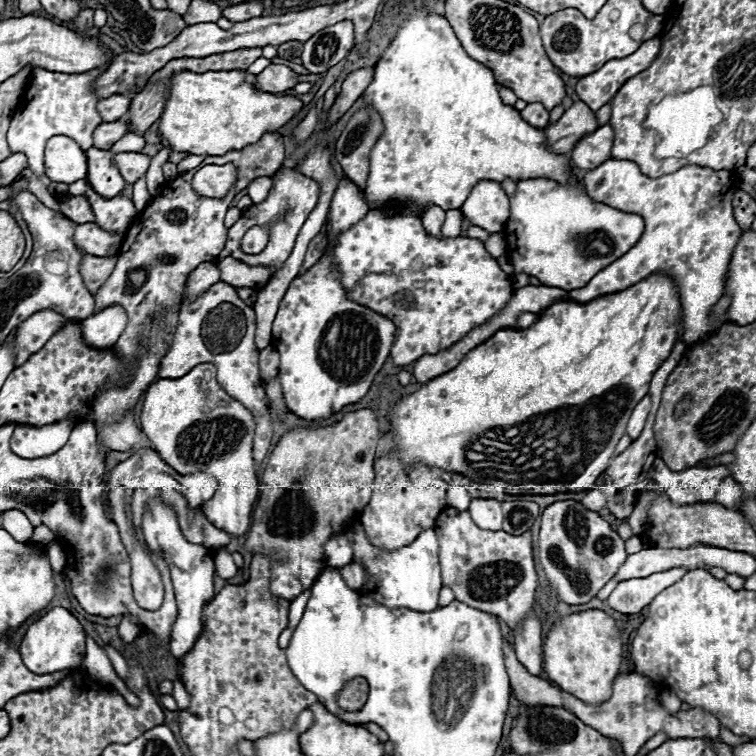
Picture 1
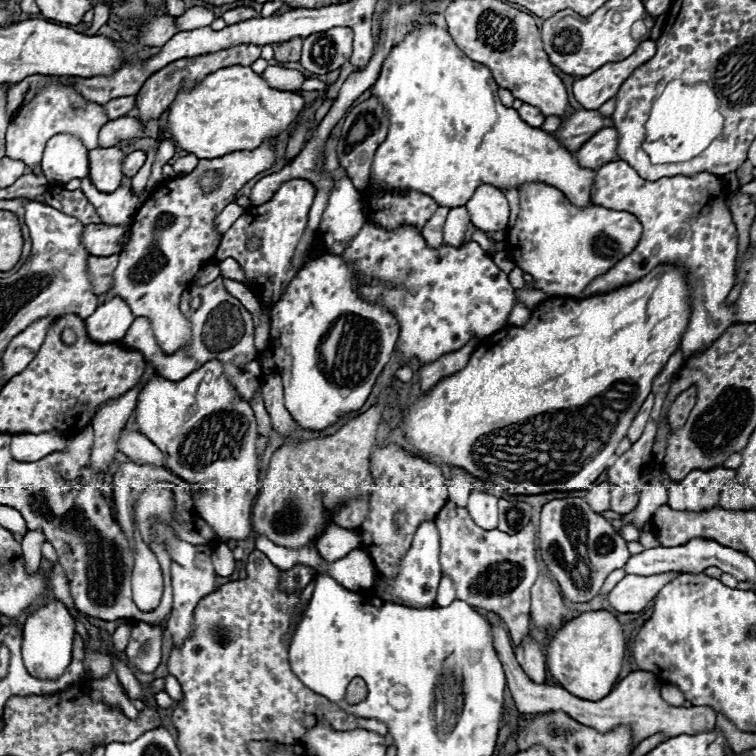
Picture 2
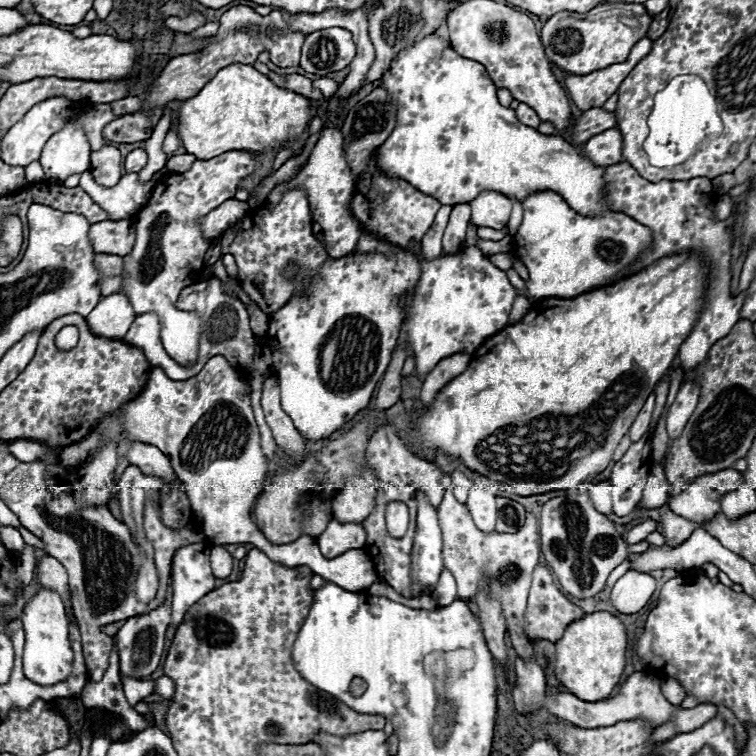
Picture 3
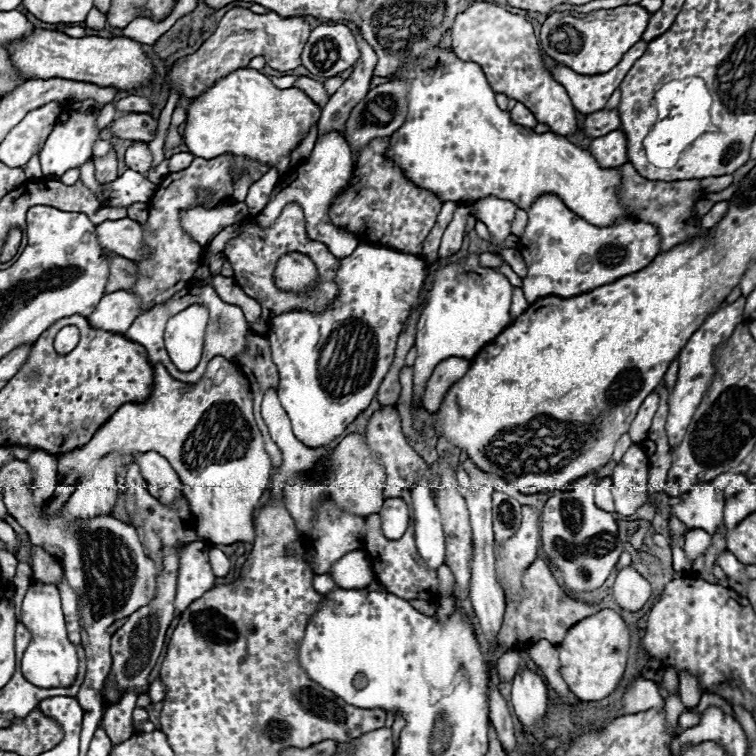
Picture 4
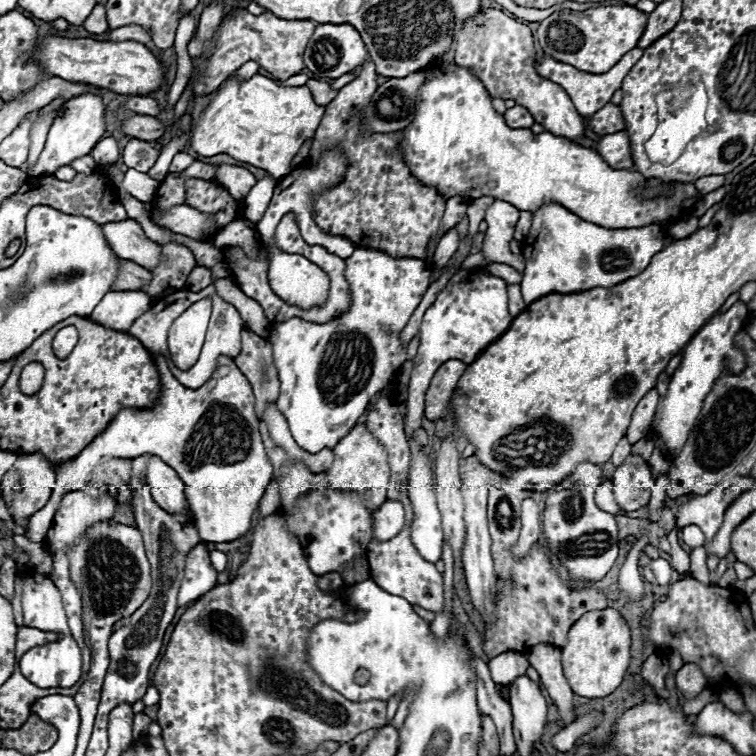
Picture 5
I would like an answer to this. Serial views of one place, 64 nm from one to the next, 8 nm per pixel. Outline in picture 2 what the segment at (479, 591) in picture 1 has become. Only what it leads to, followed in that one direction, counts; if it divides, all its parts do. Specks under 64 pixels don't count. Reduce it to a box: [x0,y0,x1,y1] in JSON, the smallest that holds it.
[436,500,538,646]

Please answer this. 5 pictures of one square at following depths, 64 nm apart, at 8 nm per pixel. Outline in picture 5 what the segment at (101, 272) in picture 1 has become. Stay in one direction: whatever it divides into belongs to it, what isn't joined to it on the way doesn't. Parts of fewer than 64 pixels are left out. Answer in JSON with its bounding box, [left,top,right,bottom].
[114,260,152,290]

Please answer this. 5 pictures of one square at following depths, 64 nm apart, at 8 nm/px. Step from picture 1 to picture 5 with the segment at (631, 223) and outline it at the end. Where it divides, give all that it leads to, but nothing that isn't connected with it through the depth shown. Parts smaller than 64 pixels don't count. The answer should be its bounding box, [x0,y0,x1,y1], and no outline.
[520,204,664,304]

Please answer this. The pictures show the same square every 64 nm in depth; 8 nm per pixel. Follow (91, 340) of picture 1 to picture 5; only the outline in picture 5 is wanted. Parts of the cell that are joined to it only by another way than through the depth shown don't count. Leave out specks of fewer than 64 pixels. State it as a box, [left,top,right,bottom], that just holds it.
[90,290,156,332]

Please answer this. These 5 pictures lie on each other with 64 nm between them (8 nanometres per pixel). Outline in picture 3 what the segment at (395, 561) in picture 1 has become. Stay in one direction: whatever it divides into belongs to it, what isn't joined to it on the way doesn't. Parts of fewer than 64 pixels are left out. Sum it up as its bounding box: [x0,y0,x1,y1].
[412,492,442,592]

